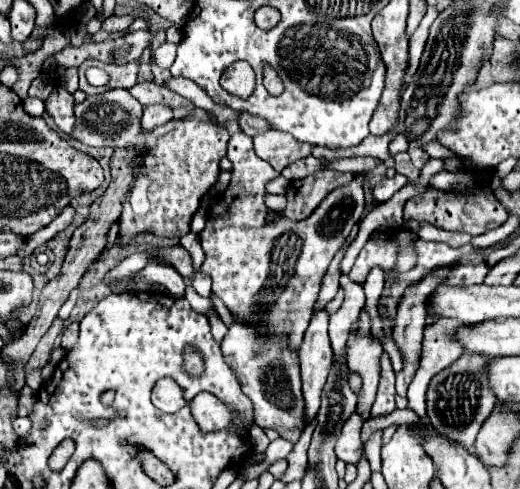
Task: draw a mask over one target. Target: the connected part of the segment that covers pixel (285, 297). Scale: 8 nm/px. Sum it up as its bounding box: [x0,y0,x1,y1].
[200,133,366,349]

